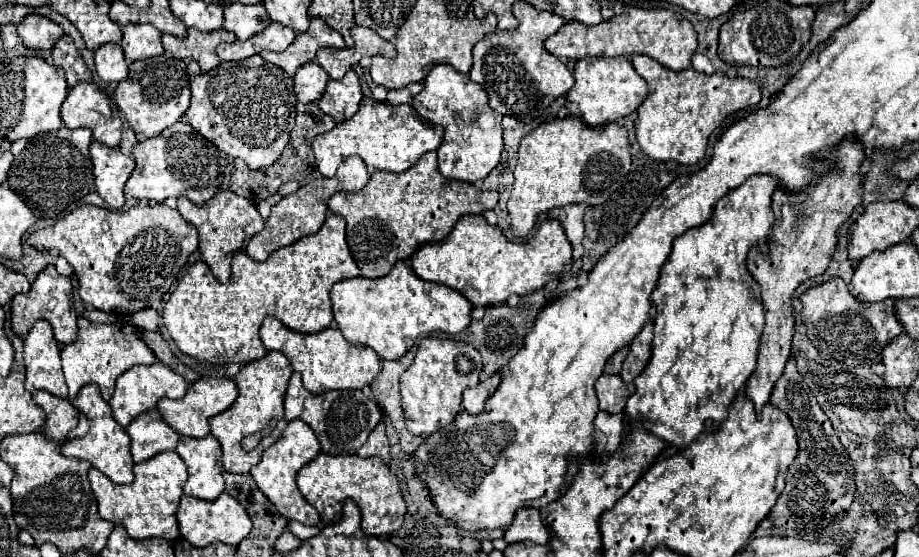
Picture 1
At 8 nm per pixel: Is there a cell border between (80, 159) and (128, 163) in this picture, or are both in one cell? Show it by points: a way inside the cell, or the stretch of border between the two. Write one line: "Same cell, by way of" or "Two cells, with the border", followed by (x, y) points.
Two cells, with the border (93, 141), (89, 151), (92, 159), (96, 192), (102, 197), (102, 200), (104, 200), (106, 204)

